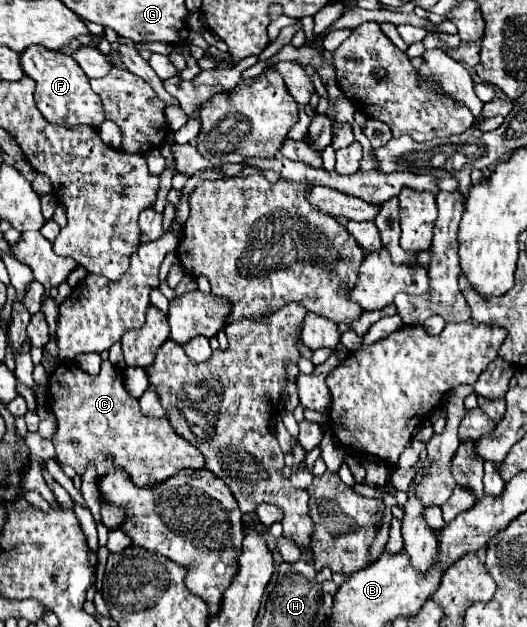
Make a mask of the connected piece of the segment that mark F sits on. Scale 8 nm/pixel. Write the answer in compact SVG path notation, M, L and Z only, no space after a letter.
M31 46L21 54L21 68L29 78L35 80L35 102L49 122L65 126L99 126L105 120L101 98L91 90L89 78L83 76L81 66L71 56L43 46Z

